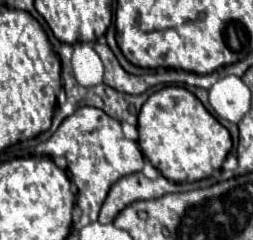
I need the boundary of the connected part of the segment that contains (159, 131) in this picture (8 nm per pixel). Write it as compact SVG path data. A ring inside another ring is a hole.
M163 87L155 91L139 113L139 147L163 177L175 183L193 183L221 169L231 151L229 131L203 107L185 87Z

